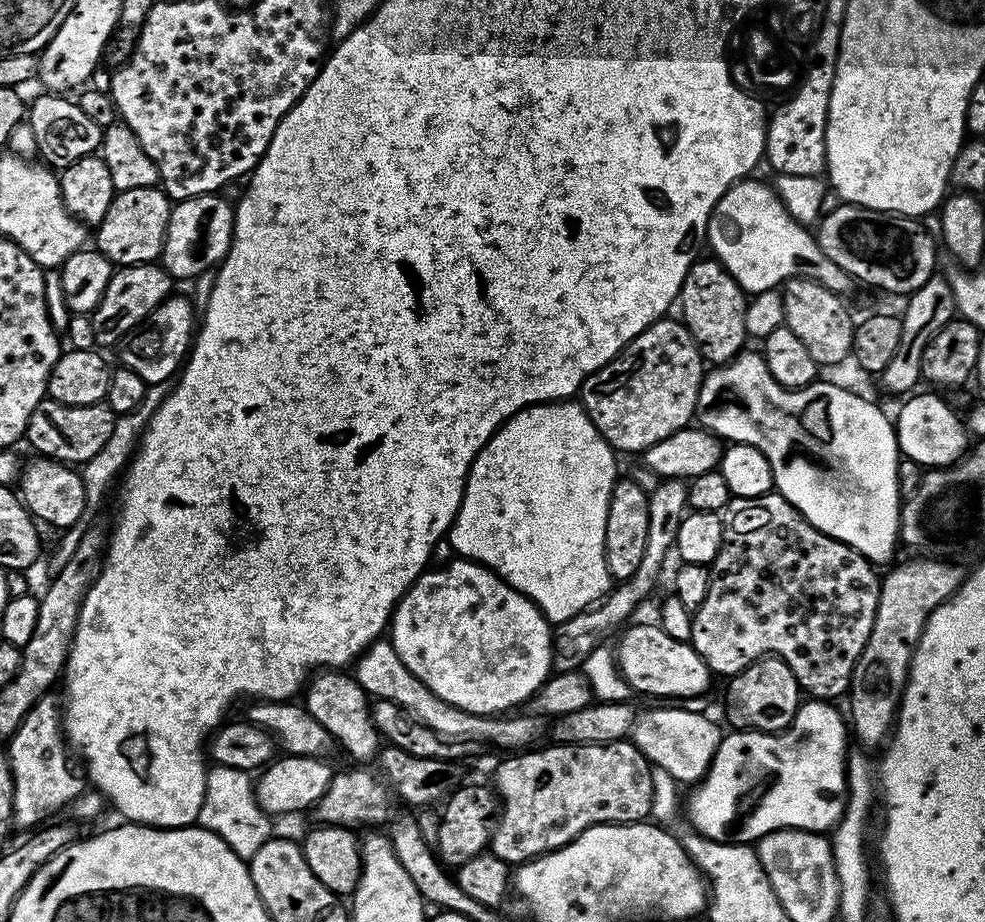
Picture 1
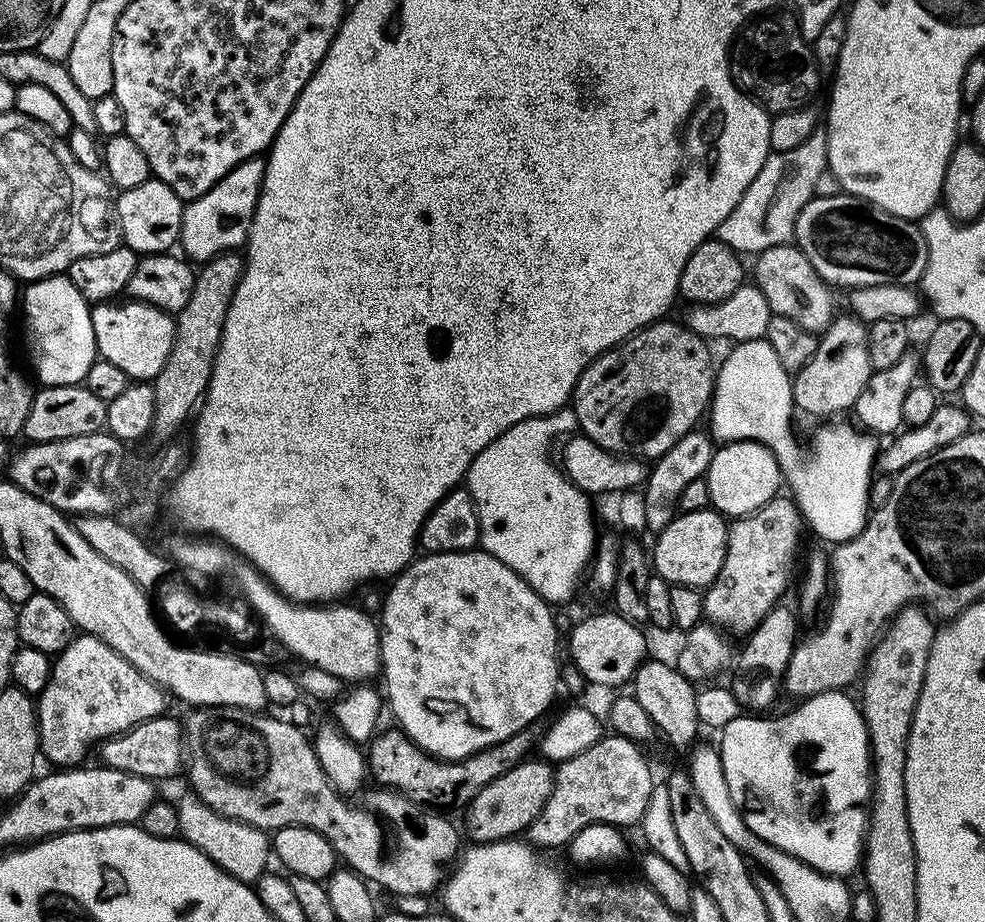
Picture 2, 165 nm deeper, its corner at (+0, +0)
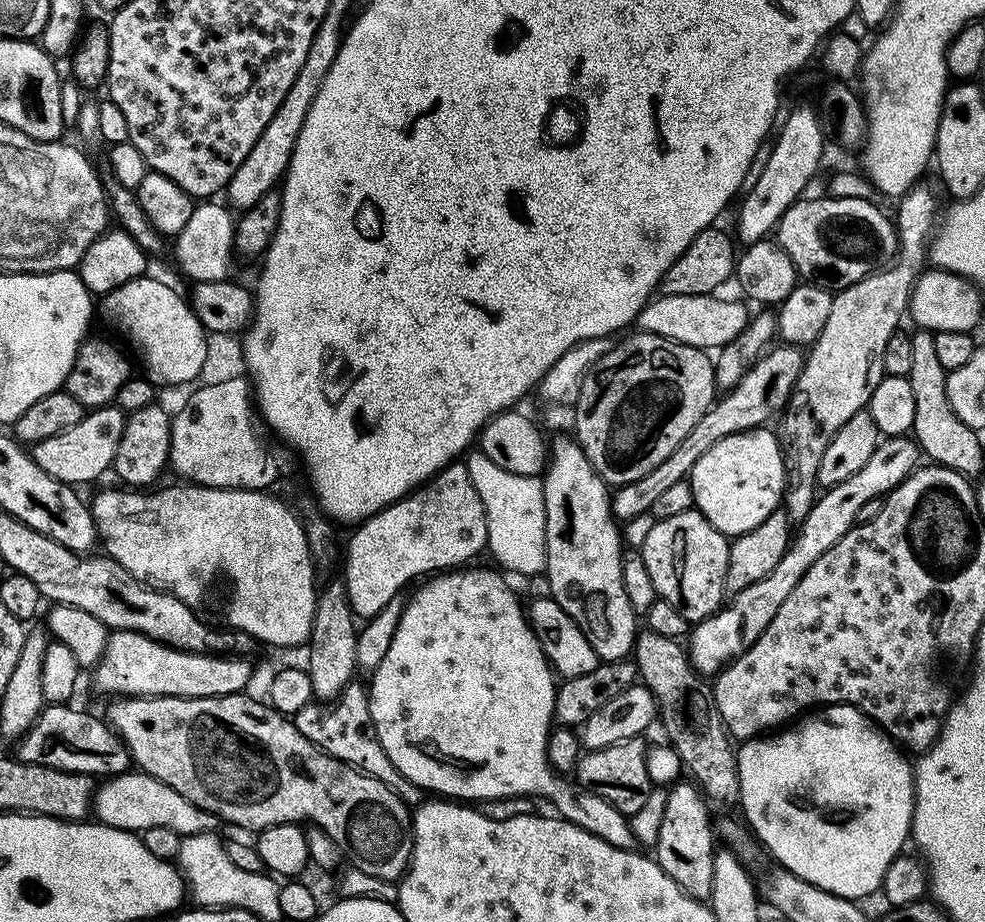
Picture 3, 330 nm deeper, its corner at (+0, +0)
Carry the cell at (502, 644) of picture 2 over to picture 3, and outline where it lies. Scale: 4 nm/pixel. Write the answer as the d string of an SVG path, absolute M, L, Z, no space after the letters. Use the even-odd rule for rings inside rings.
M461 566L455 570L444 570L431 578L425 579L420 589L411 597L407 597L394 636L390 638L390 648L386 650L386 658L371 673L372 686L367 689L370 718L377 728L378 740L386 752L390 762L410 782L432 794L439 794L444 798L451 798L456 802L483 802L488 800L511 799L512 797L539 798L545 796L552 800L563 819L577 824L582 830L594 834L594 838L602 838L602 842L610 842L615 848L629 850L637 847L637 840L629 817L614 807L609 800L603 800L591 790L581 790L575 783L567 784L563 775L557 774L548 763L548 737L554 727L554 713L556 710L557 681L554 679L554 669L544 656L542 646L538 642L536 632L528 618L525 605L520 605L516 592L504 581L505 573L492 568L472 568L476 566Z

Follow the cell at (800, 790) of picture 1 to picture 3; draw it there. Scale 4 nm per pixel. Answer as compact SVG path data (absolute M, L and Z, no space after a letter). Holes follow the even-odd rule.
M854 706L821 707L775 734L761 734L739 745L736 765L743 819L755 839L772 851L779 867L822 890L859 901L879 889L886 866L910 840L916 789L913 765L903 754L897 741Z

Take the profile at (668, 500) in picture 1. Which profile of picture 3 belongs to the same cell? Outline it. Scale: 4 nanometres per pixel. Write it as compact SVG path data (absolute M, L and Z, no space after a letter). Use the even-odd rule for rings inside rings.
M796 346L779 347L765 351L741 378L738 386L723 393L700 419L698 426L694 426L694 430L690 430L690 434L686 434L682 442L678 442L678 450L674 450L674 454L670 454L666 462L662 462L663 472L671 475L673 483L685 479L698 462L698 458L702 458L702 454L706 454L706 450L710 450L710 446L714 446L722 438L733 436L735 432L746 432L767 425L767 420L775 412L776 415L783 413L804 365L805 353Z

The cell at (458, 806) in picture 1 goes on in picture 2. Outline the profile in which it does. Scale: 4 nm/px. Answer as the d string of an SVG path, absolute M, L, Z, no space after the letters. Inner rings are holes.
M528 758L508 773L494 778L466 805L468 813L464 820L468 823L469 834L473 836L471 839L478 844L489 844L495 840L511 840L527 833L538 814L542 814L554 790L555 781L556 768L543 758Z

